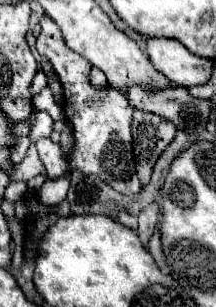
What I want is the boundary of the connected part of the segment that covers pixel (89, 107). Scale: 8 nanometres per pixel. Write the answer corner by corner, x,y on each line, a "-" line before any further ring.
41,18
41,34
37,36
37,52
47,56
53,64
55,74
59,76
63,88
63,114
75,138
75,146
69,154
63,152
59,144
53,144
49,138
39,138
35,142
41,162
47,168
49,178
61,178
67,172
79,170
83,174
95,174
113,190
135,196
141,190
141,182
135,172
133,160
133,136
131,136
131,114
133,108
127,96
115,88
95,88
89,82
89,62
73,54
65,46
61,30
49,18

